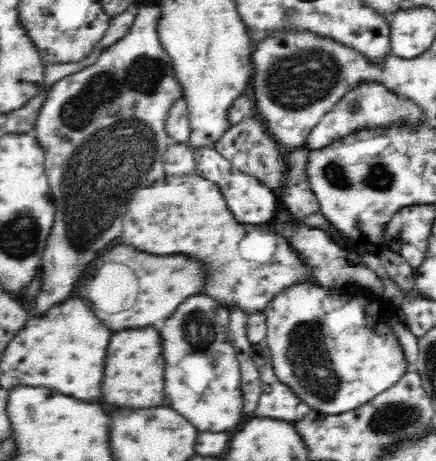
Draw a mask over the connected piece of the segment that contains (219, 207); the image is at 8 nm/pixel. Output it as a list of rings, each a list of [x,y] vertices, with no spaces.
[[[196,173],[166,174],[157,179],[151,187],[135,191],[131,201],[127,203],[127,211],[123,217],[121,243],[131,245],[145,253],[155,253],[155,255],[185,253],[204,261],[207,263],[206,270],[209,273],[202,293],[211,296],[222,306],[240,307],[248,313],[264,310],[267,303],[273,300],[273,295],[277,295],[277,292],[283,291],[285,287],[313,280],[311,270],[303,264],[299,254],[289,248],[289,242],[281,240],[275,224],[261,225],[257,233],[257,227],[237,223],[217,183]]]

